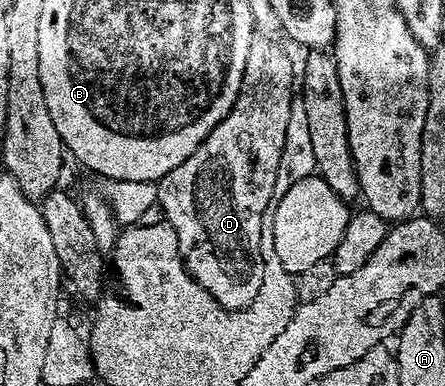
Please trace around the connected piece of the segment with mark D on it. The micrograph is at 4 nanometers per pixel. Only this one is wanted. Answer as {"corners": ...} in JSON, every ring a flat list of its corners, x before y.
{"corners":[[257,38,250,49,246,77,242,77,240,96,231,113,213,129,194,154,158,184,158,207,164,210,163,218,178,233,184,266,210,294,216,296,219,303,233,311,244,311,254,305,262,293,266,277,266,216,278,195,276,187,280,183,280,166,290,129,292,100,298,95,298,63,268,39,271,38]]}

